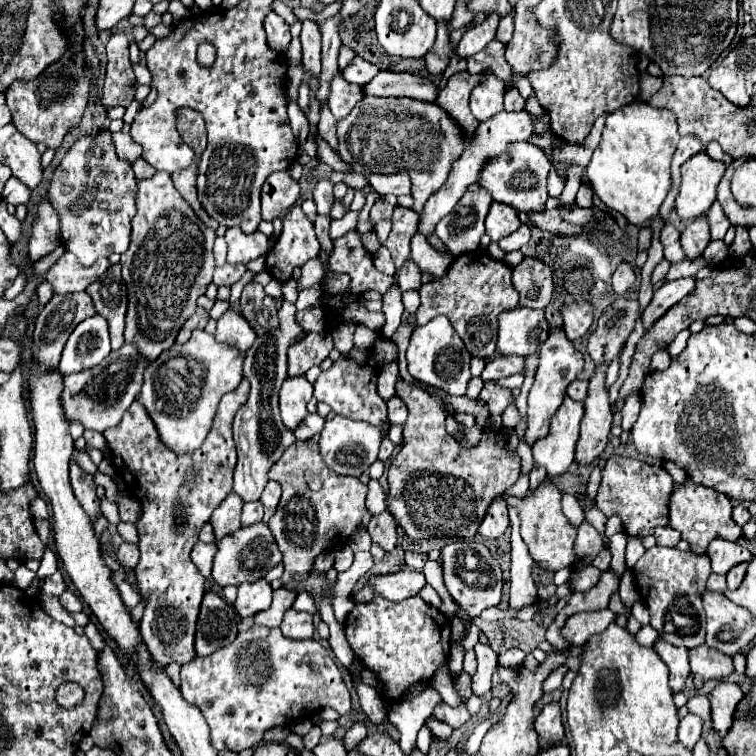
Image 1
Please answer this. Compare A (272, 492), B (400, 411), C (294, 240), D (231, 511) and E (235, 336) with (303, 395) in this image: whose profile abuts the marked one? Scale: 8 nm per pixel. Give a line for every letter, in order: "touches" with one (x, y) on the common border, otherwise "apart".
A: apart
B: apart
C: apart
D: apart
E: apart

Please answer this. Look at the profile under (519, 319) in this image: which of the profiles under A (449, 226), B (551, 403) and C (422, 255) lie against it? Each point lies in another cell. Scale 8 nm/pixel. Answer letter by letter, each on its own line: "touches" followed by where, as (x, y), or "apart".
A: apart
B: touches (544, 340)
C: apart

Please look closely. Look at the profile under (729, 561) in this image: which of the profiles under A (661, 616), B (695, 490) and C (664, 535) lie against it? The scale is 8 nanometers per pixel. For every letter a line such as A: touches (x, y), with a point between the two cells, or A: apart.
A: touches (710, 562)
B: touches (722, 539)
C: apart

